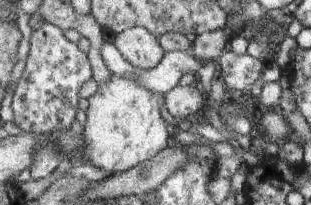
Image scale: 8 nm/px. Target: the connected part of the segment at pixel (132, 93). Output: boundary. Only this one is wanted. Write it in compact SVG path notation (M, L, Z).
M113 74L109 81L98 85L88 102L83 130L83 159L88 164L115 175L151 160L168 147L171 136L160 112L165 95L146 88L138 79Z

